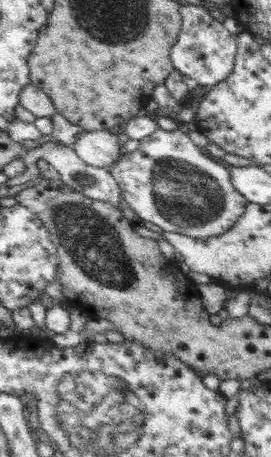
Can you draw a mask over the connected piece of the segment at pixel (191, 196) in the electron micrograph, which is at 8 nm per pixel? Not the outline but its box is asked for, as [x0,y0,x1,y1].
[108,128,250,238]

